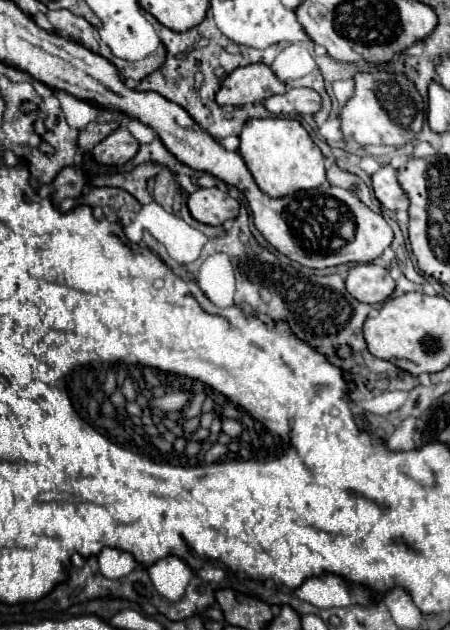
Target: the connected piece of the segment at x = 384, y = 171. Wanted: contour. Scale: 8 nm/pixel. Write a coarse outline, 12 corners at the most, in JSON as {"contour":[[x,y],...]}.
{"contour":[[382,166],[372,176],[378,202],[386,210],[408,210],[410,200],[398,170]]}

